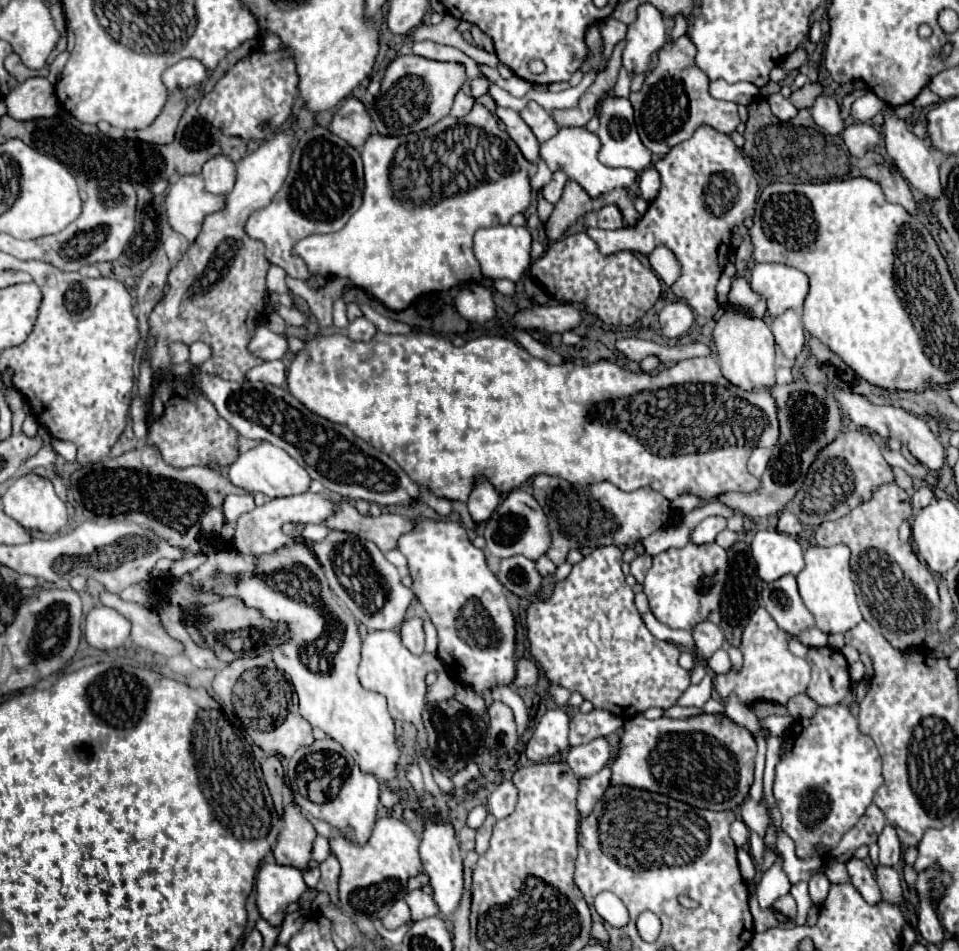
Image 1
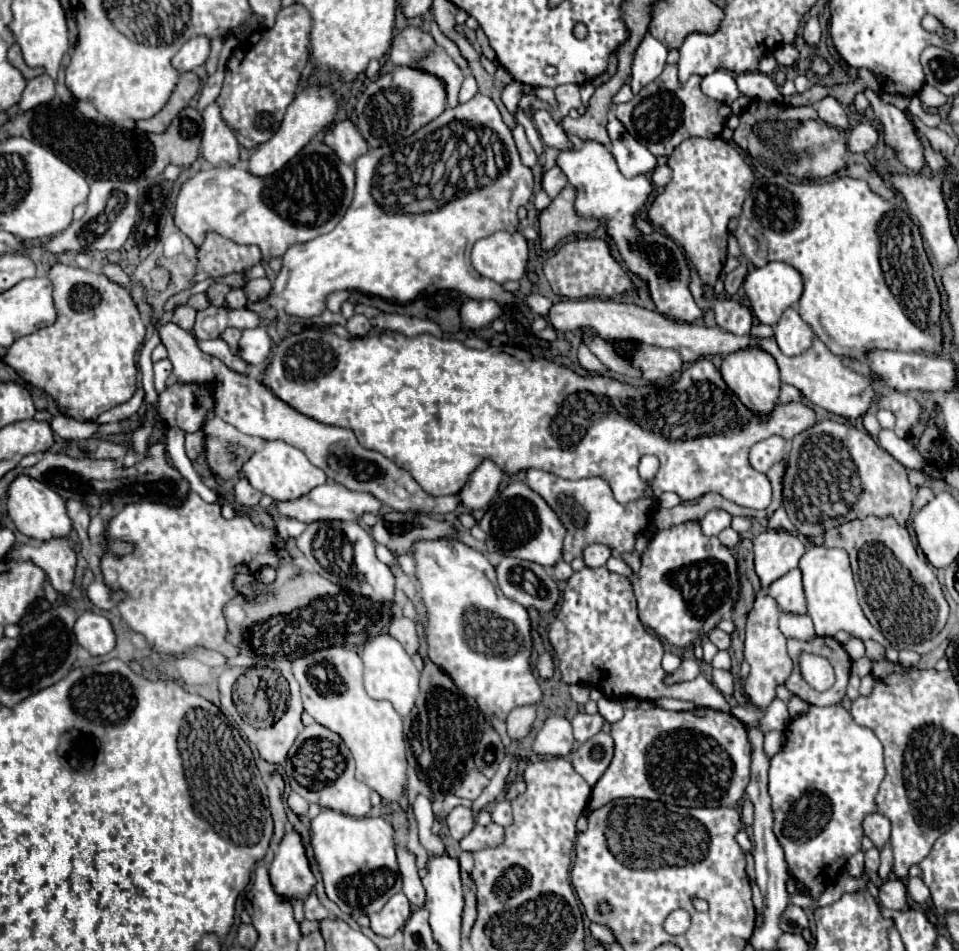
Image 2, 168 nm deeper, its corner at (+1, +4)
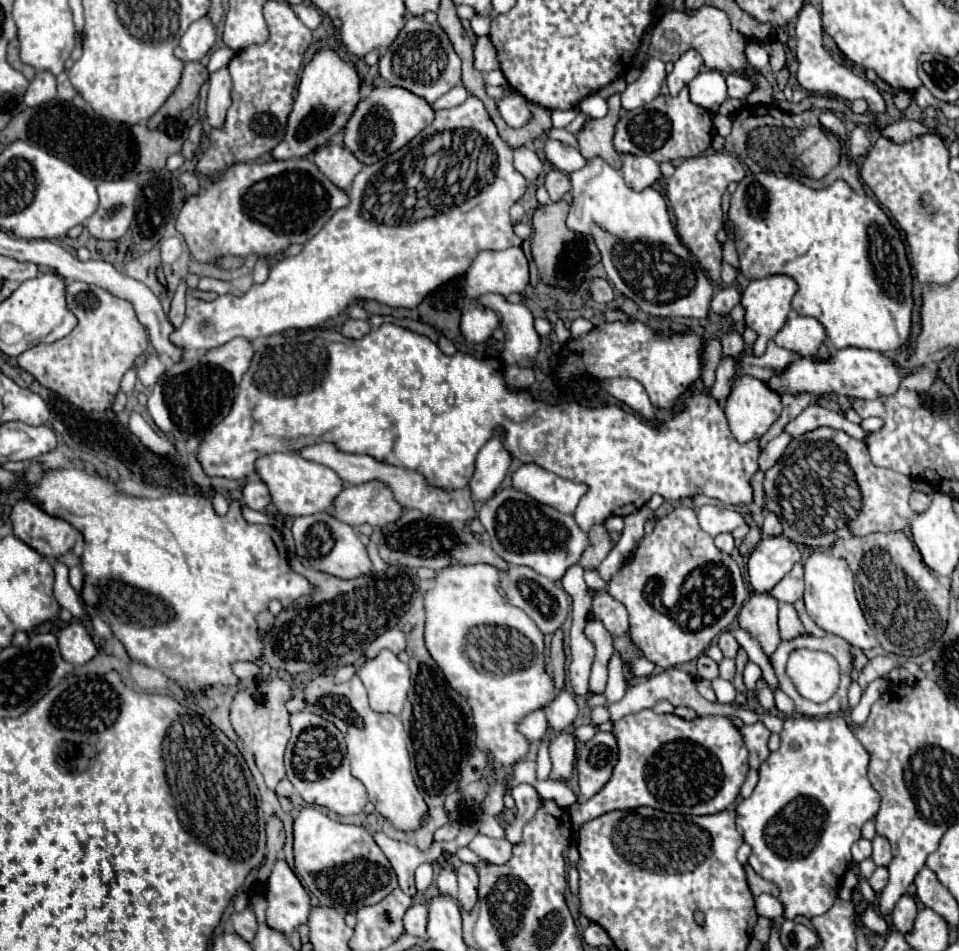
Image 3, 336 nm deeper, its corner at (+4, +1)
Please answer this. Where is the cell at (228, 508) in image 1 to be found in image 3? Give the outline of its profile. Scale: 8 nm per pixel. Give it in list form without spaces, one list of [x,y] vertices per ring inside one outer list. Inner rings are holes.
[[[249,481],[245,487],[243,487],[243,499],[241,503],[245,503],[247,507],[255,509],[255,511],[261,511],[265,513],[267,511],[267,505],[271,503],[271,495],[269,495],[269,489],[263,481]]]

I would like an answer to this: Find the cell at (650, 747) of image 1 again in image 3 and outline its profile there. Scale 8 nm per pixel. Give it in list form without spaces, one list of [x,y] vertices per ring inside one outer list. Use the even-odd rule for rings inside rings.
[[[643,709],[615,721],[619,761],[609,783],[591,799],[567,809],[573,823],[583,825],[603,813],[617,809],[653,807],[665,813],[713,815],[735,803],[749,771],[747,749],[739,729],[721,715],[685,721],[677,715],[657,715]]]

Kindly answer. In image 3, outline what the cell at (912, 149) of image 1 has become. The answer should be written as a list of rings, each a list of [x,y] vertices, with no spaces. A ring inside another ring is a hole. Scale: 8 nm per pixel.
[[[805,3],[803,9],[797,15],[795,37],[797,37],[795,55],[797,55],[797,63],[799,63],[797,81],[805,91],[819,93],[819,95],[833,93],[833,95],[837,95],[841,99],[847,99],[847,101],[865,99],[873,113],[883,113],[885,111],[885,101],[883,101],[881,93],[875,89],[875,85],[871,81],[867,81],[867,79],[857,77],[853,71],[839,65],[837,61],[833,61],[831,53],[825,51],[825,47],[823,47],[823,29],[821,29],[821,13],[811,3]]]

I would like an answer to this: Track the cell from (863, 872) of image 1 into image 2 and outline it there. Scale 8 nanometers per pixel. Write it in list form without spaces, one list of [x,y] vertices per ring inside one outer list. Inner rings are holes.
[[[890,878],[888,882],[884,882],[878,890],[878,900],[884,908],[890,910],[902,910],[902,906],[908,904],[906,900],[906,886],[902,880],[898,878]]]

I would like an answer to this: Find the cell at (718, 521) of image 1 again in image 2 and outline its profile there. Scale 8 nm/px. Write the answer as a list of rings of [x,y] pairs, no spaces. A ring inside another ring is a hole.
[[[712,510],[700,520],[700,528],[702,528],[702,534],[706,536],[718,536],[724,528],[730,526],[730,522],[732,522],[732,516],[728,512]]]

